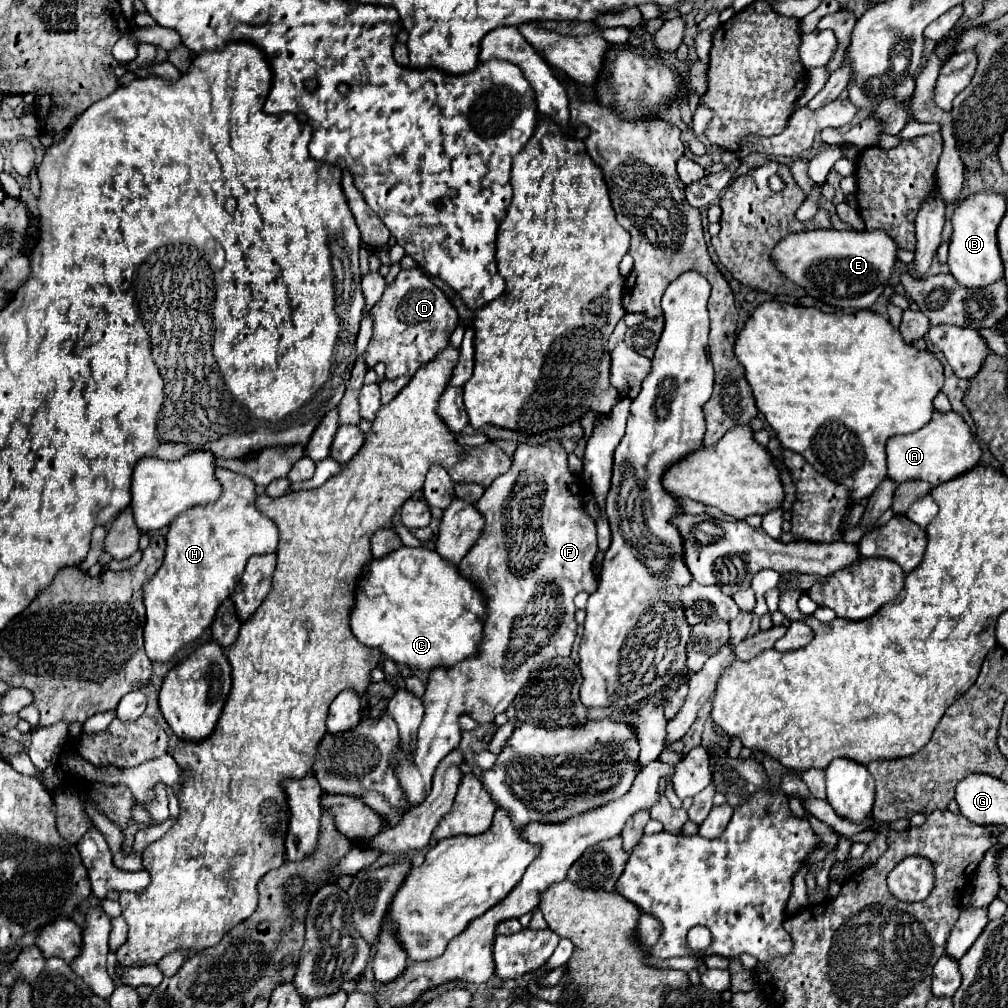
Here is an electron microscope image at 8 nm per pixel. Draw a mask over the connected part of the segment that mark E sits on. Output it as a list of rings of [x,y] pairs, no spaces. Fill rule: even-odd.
[[[812,230],[790,234],[780,240],[772,252],[776,266],[786,278],[806,288],[806,292],[836,308],[870,308],[886,282],[890,282],[896,262],[898,244],[880,230]]]

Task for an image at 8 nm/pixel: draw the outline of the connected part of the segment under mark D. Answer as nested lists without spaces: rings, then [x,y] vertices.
[[[420,268],[400,270],[394,284],[386,286],[382,298],[372,306],[372,318],[374,334],[366,350],[366,362],[368,368],[372,368],[376,362],[384,362],[388,380],[414,376],[422,364],[432,360],[448,346],[450,334],[460,324],[456,308]]]

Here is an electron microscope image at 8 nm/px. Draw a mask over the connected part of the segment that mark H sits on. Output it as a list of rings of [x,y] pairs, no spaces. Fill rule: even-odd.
[[[220,468],[216,476],[224,486],[220,500],[206,506],[190,508],[170,524],[166,534],[164,564],[152,576],[152,580],[144,584],[144,604],[146,604],[144,642],[146,652],[154,652],[154,662],[172,660],[176,652],[198,640],[212,626],[218,606],[236,590],[236,584],[244,572],[248,558],[276,552],[278,530],[268,516],[256,510],[256,492],[254,492],[256,484],[252,484],[252,480],[248,480],[246,476],[240,476],[226,468]]]

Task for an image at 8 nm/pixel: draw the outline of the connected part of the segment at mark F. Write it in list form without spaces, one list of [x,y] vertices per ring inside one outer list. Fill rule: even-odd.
[[[548,440],[542,444],[520,442],[512,454],[510,470],[494,478],[494,482],[476,502],[476,508],[486,518],[486,526],[480,540],[462,558],[458,568],[466,578],[482,586],[488,596],[484,642],[480,646],[480,656],[464,660],[462,664],[456,664],[452,668],[434,668],[430,672],[426,694],[422,698],[426,714],[418,730],[416,752],[412,754],[412,760],[406,760],[400,750],[392,758],[392,766],[410,806],[420,804],[428,796],[432,774],[438,762],[458,746],[460,714],[470,714],[478,724],[494,722],[494,716],[506,712],[518,690],[528,682],[532,670],[540,668],[546,660],[552,660],[556,656],[570,656],[572,652],[572,644],[576,638],[574,596],[578,592],[590,594],[598,588],[598,578],[592,570],[598,544],[596,522],[584,510],[584,496],[588,494],[588,486],[582,482],[580,474],[570,474],[566,456],[568,454],[558,440]]]

